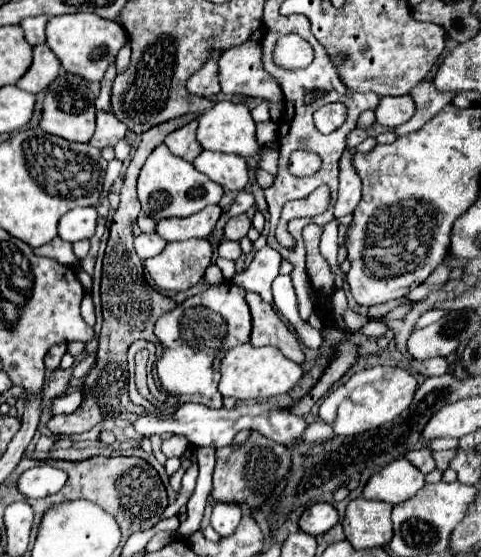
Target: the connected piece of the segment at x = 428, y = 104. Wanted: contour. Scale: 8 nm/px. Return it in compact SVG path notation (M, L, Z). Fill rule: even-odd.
M423 81L411 91L411 97L415 101L415 115L407 123L397 125L393 129L395 135L399 135L399 137L421 129L435 113L439 113L445 105L451 103L455 93L439 93L439 91L435 91L431 81Z

